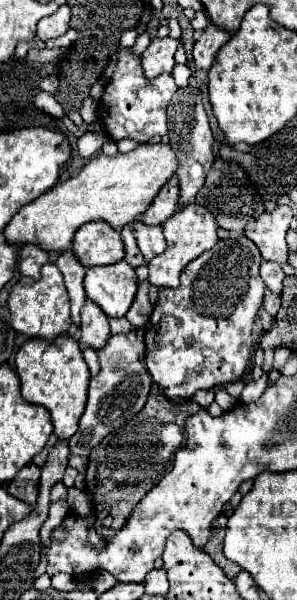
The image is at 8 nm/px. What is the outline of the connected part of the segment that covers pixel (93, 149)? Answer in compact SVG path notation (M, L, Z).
M84 134L78 138L78 152L80 156L84 158L92 158L100 152L104 144L104 136L98 136L98 134Z

